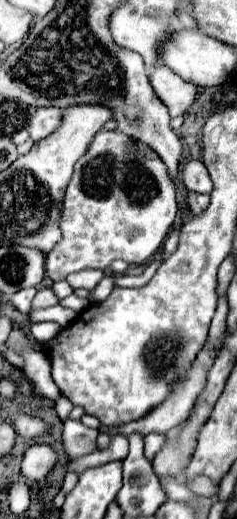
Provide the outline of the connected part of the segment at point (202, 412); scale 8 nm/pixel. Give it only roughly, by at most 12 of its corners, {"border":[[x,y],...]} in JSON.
{"border":[[196,402],[192,414],[166,432],[152,458],[158,478],[178,478],[194,454],[212,406]]}

